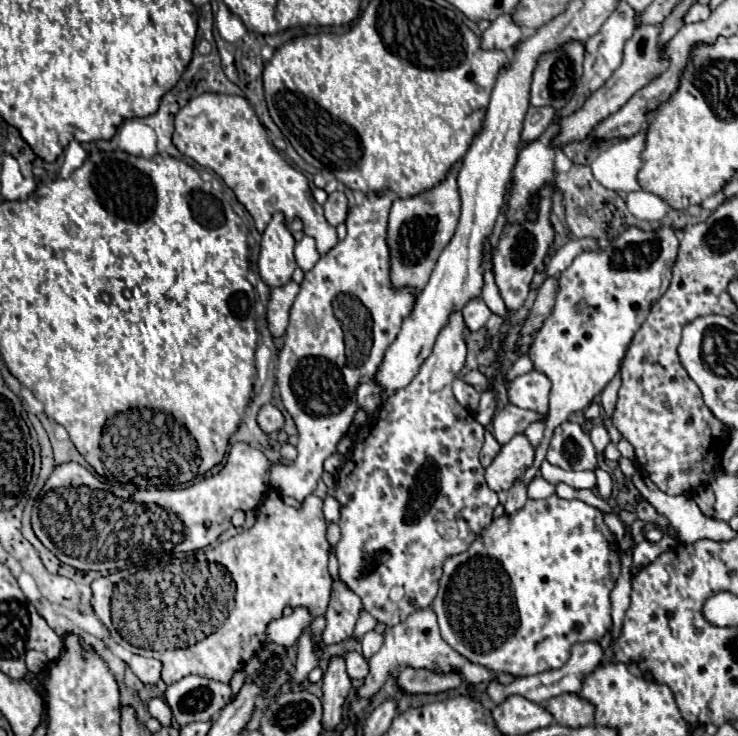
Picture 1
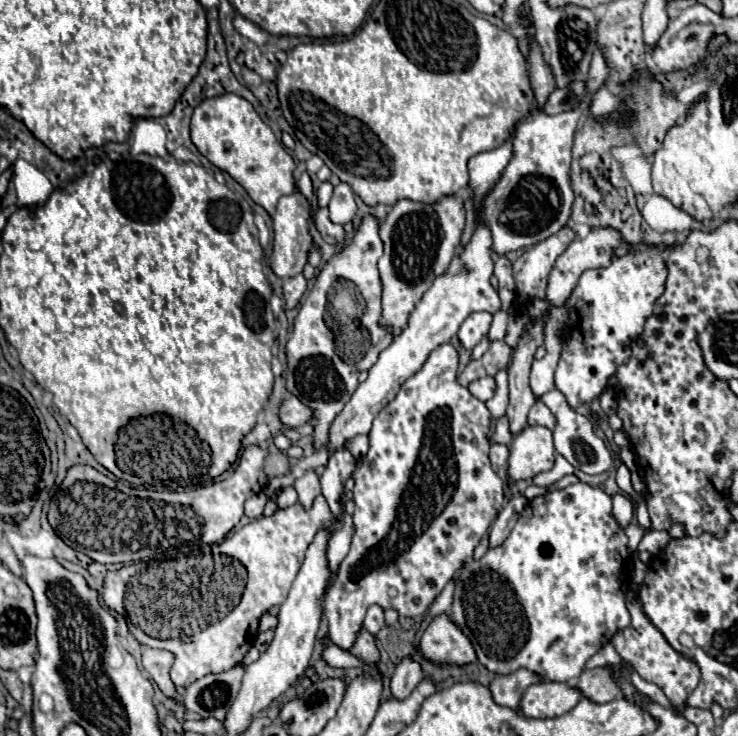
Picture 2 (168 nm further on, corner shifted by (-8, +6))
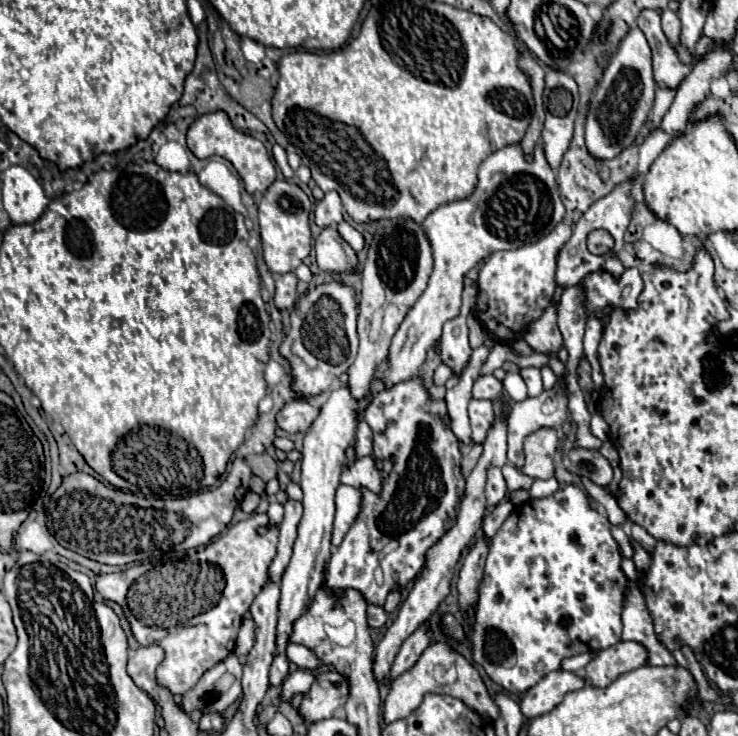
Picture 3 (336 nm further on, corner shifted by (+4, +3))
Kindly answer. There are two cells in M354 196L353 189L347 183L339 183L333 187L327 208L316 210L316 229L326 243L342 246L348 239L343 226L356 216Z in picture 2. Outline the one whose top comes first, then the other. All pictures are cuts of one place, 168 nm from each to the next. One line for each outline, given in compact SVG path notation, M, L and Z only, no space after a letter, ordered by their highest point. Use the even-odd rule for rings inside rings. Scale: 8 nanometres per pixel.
M339 183L333 187L332 198L327 206L332 223L344 226L355 218L357 204L354 196L353 189L347 183Z
M328 208L316 210L316 229L319 231L322 239L326 243L342 246L343 242L348 239L343 225L332 223L330 221Z

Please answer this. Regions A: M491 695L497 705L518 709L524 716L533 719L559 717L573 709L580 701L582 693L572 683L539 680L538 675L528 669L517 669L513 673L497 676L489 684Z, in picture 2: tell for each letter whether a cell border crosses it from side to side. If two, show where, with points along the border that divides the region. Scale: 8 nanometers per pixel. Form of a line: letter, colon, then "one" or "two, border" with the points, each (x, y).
A: two, border (539, 681), (533, 682), (525, 689), (519, 700), (518, 708)

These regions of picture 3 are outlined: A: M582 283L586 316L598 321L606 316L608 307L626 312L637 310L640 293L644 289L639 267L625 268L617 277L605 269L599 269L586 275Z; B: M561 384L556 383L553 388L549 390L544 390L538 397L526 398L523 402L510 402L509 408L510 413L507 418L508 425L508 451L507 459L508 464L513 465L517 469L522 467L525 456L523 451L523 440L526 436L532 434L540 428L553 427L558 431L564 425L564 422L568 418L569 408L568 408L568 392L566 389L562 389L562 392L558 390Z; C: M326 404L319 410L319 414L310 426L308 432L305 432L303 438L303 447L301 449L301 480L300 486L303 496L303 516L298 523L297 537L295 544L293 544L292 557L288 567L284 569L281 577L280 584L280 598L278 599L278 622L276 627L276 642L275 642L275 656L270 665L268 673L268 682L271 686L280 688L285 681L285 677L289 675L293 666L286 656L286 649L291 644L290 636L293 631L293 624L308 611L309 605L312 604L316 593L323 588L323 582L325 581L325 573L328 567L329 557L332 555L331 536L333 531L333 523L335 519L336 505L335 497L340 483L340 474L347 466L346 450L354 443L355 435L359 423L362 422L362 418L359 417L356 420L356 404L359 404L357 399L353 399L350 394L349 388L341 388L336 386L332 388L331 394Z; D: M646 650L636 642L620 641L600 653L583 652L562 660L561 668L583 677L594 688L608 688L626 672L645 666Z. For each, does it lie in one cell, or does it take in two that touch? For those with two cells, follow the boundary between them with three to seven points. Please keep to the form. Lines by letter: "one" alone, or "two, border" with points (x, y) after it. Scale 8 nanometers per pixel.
A: one
B: one
C: one
D: two, border (595, 654), (581, 670), (582, 676)

